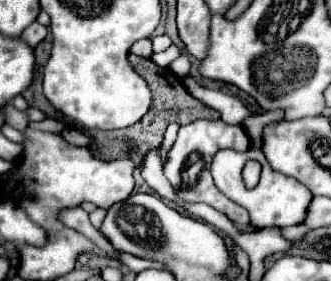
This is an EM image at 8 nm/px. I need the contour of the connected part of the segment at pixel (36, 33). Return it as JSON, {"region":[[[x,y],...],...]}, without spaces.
{"region":[[[33,22],[31,26],[25,28],[25,32],[21,34],[21,40],[25,40],[25,44],[29,44],[31,48],[35,48],[39,42],[43,42],[45,36],[47,36],[47,28],[41,26],[39,22]]]}

